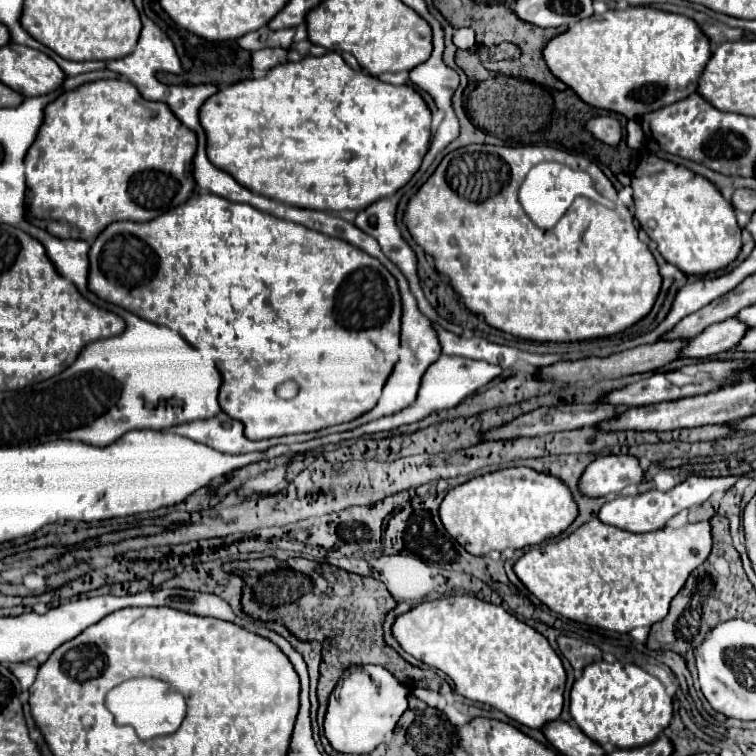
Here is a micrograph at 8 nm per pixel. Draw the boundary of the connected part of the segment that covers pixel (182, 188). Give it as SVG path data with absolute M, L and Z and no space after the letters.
M102 79L80 85L46 107L40 133L28 149L24 159L28 185L26 219L56 237L84 239L90 243L114 221L156 219L186 203L194 193L192 161L196 145L196 133L184 127L166 103L146 101L130 81Z

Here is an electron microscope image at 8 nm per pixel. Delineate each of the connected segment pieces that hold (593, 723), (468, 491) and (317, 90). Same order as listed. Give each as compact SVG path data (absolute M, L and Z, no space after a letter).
M596 661L588 665L570 691L570 715L598 745L634 749L652 743L672 721L672 697L658 677L632 663Z
M506 467L480 477L474 477L458 487L454 487L440 505L440 519L446 531L472 555L488 555L492 549L522 549L528 545L538 545L550 537L558 537L570 527L578 517L578 505L568 489L568 485L550 473L538 473L530 467Z
M334 51L326 53L322 57L308 55L300 61L288 61L284 65L270 69L264 79L248 79L248 81L234 83L228 89L212 95L200 107L200 123L208 135L208 147L206 147L208 159L216 167L234 175L234 179L238 179L238 183L242 183L244 187L248 187L254 193L260 193L264 197L270 197L270 199L276 199L276 201L282 201L282 203L288 203L294 207L320 209L320 211L346 211L346 209L362 211L368 205L372 205L384 197L392 197L398 189L402 189L414 177L414 173L420 169L422 159L428 153L430 137L432 137L430 121L432 121L432 113L430 113L426 101L418 95L418 91L414 87L390 85L368 73L352 71L352 67L346 65L346 61L340 57L340 53L334 53Z

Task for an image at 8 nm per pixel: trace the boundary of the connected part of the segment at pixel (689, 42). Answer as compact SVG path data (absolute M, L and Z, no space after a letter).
M628 7L622 11L612 9L602 15L582 19L566 33L554 37L544 47L542 55L548 69L560 81L572 87L578 93L578 97L588 105L620 113L628 119L640 119L650 111L658 111L670 103L682 101L688 95L696 93L698 77L710 61L712 49L708 35L700 29L700 25L694 19L654 7Z

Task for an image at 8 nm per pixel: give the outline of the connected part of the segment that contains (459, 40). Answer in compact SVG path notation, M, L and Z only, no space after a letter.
M458 29L454 33L454 45L458 49L470 49L476 45L476 39L474 39L474 31L472 29Z

